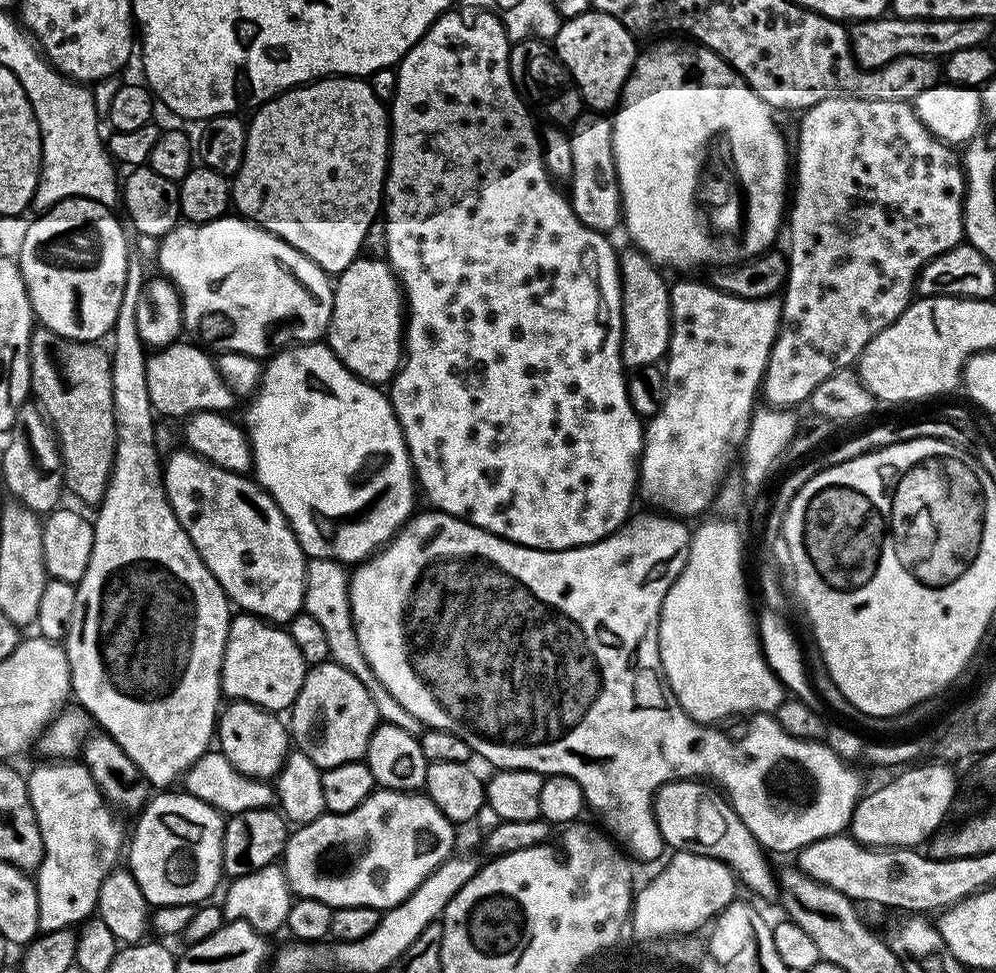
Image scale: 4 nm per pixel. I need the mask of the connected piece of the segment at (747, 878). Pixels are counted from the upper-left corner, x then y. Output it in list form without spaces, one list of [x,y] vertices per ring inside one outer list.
[[[699,779],[672,780],[656,791],[652,809],[658,822],[658,830],[669,849],[700,852],[703,856],[720,860],[727,868],[732,869],[743,887],[745,884],[750,891],[757,892],[760,896],[777,895],[778,880],[774,875],[774,868],[772,872],[768,865],[769,853],[761,848],[754,834],[746,830],[742,818],[715,787]]]

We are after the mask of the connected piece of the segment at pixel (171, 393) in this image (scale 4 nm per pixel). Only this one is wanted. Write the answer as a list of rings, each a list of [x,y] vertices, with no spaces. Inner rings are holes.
[[[177,342],[153,351],[147,357],[145,362],[146,385],[149,386],[149,396],[152,407],[162,417],[164,416],[180,416],[179,418],[187,418],[196,412],[222,412],[227,413],[228,407],[234,402],[234,395],[227,388],[224,381],[224,375],[216,366],[216,361],[203,347],[197,346],[195,343]]]

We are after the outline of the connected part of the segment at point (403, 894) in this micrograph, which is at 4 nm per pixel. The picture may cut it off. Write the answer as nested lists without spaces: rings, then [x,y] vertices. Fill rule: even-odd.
[[[380,788],[372,791],[354,810],[349,812],[328,812],[319,816],[314,822],[299,825],[288,837],[288,844],[284,847],[282,867],[288,879],[288,886],[297,897],[314,898],[318,902],[326,902],[333,909],[341,908],[342,906],[370,906],[371,908],[387,910],[398,906],[406,898],[410,898],[410,894],[414,894],[414,890],[418,890],[418,886],[422,886],[422,882],[428,875],[438,865],[443,864],[449,856],[453,855],[455,848],[452,847],[456,844],[456,832],[458,832],[457,825],[453,824],[450,818],[446,818],[446,814],[442,814],[442,810],[438,810],[438,806],[434,806],[432,799],[423,791],[399,792],[389,788]]]

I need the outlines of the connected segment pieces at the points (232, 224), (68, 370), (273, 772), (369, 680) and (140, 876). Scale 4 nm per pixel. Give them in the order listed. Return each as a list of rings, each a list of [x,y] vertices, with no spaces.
[[[225,214],[217,220],[211,220],[205,224],[189,224],[181,222],[174,230],[170,230],[165,236],[159,237],[160,249],[156,252],[156,264],[160,267],[159,275],[168,280],[176,287],[177,294],[180,295],[180,305],[184,315],[184,332],[187,333],[197,345],[205,349],[221,352],[237,352],[257,358],[268,358],[277,350],[283,350],[289,346],[297,344],[311,344],[319,341],[327,333],[330,314],[332,313],[332,289],[333,281],[329,273],[324,272],[306,254],[299,252],[294,246],[287,244],[282,238],[270,234],[265,228],[259,228],[250,220],[245,220],[239,214]]]
[[[43,326],[33,327],[30,338],[31,395],[56,431],[67,491],[91,506],[104,499],[116,444],[111,359],[100,347],[96,342],[66,340]]]
[[[245,700],[225,703],[219,713],[214,733],[219,751],[223,752],[225,758],[242,774],[271,781],[282,770],[290,751],[290,732],[285,721],[283,724],[280,719],[281,717],[277,713]]]
[[[313,557],[305,565],[307,578],[304,587],[303,609],[311,614],[312,618],[321,623],[325,631],[326,640],[329,643],[329,659],[344,669],[350,670],[352,674],[367,688],[375,702],[376,713],[383,723],[398,726],[411,736],[417,737],[423,732],[423,724],[414,715],[398,703],[392,694],[378,681],[369,663],[366,662],[362,648],[358,644],[356,628],[353,626],[352,611],[349,608],[348,582],[350,579],[347,569],[337,560],[318,559]]]
[[[164,790],[153,795],[139,813],[136,829],[131,829],[130,843],[126,848],[126,867],[138,882],[149,905],[194,904],[207,901],[208,896],[222,881],[224,871],[225,817],[206,802],[183,790]]]

